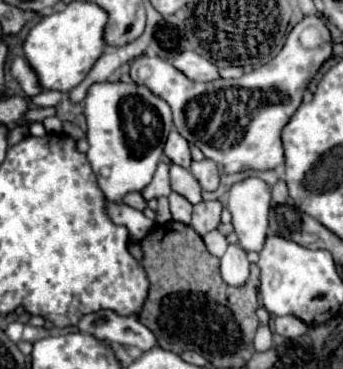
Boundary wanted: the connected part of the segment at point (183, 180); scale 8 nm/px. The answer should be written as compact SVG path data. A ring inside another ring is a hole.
M171 165L169 179L171 179L171 189L175 193L183 195L193 205L201 201L201 185L199 185L199 181L195 181L195 177L191 175L189 169L183 169L179 165Z

